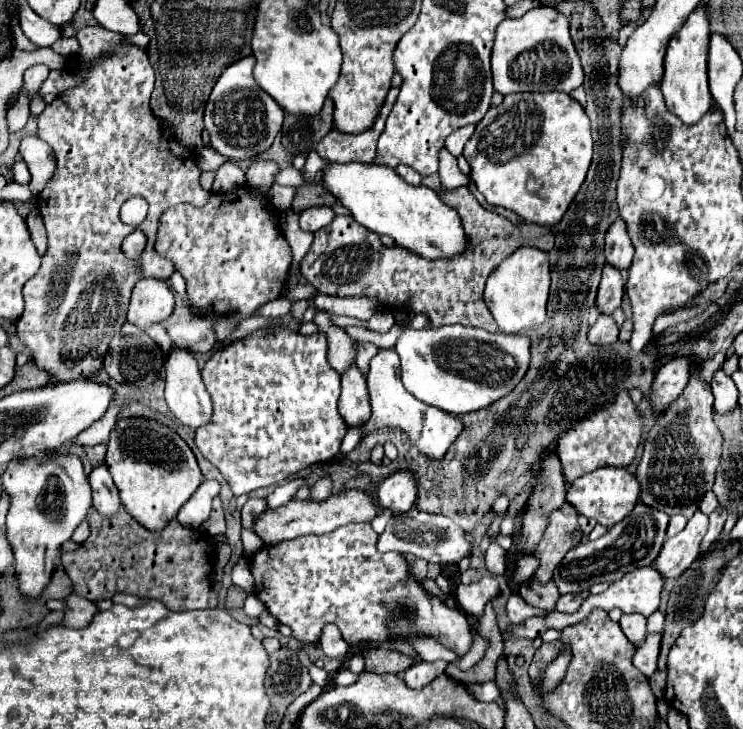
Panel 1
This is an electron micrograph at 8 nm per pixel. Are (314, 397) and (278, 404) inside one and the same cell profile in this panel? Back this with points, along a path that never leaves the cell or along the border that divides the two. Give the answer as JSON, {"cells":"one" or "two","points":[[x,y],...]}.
{"cells":"one","points":[[300,406]]}

